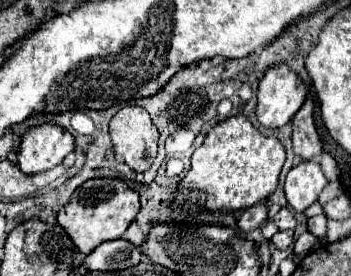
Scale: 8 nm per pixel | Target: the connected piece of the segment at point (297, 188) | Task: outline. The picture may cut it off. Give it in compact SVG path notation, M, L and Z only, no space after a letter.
M300 161L286 175L284 193L286 193L288 205L298 213L306 211L312 203L318 201L326 183L328 181L318 161Z

